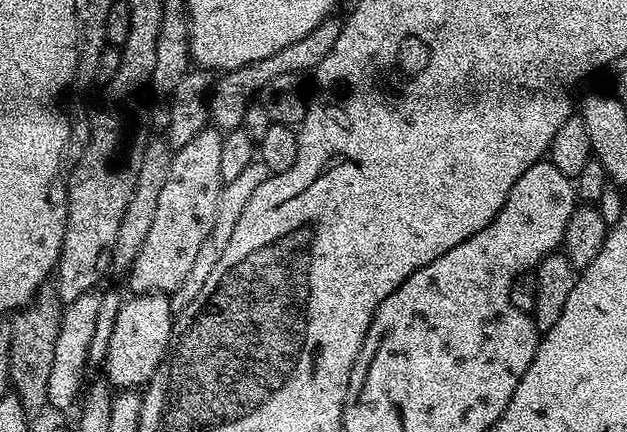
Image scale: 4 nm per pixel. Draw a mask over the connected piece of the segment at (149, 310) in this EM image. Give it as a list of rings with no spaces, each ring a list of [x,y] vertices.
[[[162,293],[132,295],[121,304],[114,319],[110,334],[109,351],[102,364],[109,385],[117,390],[129,387],[144,387],[151,381],[158,367],[168,354],[168,344],[172,341],[174,308],[167,296]]]

